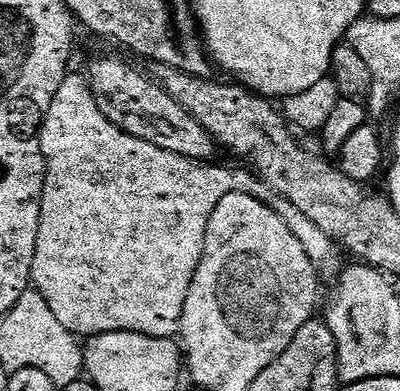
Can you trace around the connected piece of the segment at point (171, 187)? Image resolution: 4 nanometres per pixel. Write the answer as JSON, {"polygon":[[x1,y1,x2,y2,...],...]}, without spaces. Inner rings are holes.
{"polygon":[[74,73,67,74,60,89,56,89,56,97,52,101,45,119,42,120,40,138,42,140,42,156,46,162,46,184,42,190,40,233,36,237,36,257,32,261,30,282,33,290,38,291,39,295,47,301,53,316,74,336,89,337,113,331,131,331,132,333,144,333,148,337,156,337,157,339,174,339,182,330,184,301,188,301,188,289,192,285,192,277,196,273,196,269,200,265,200,257,204,253,208,221,212,217,216,205,220,205,220,201,224,201,224,197,229,195,251,195,259,199,261,203,267,203,282,218,284,225,288,225,288,229,292,229,296,241,300,241,300,245,304,245,304,253,308,253,314,270,322,274,325,280,326,278,331,278,332,281,337,280,344,270,344,262,342,263,341,257,338,256,340,248,334,240,328,237,328,233,323,233,305,213,300,213,300,209,296,209,296,205,292,205,292,201,288,201,283,195,276,193,263,179,259,179,253,170,242,165,237,165,238,167,210,167,214,165,206,161,180,157,180,153,168,153,168,149,156,149,156,145,148,145,148,141,140,141,140,137,124,133,116,125,112,125,112,121,108,121,108,117,104,117,104,113,100,113,100,105,96,105,96,97,91,93,90,84,83,76,81,79]]}

